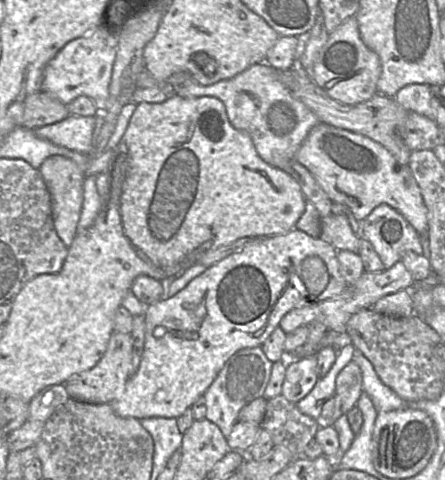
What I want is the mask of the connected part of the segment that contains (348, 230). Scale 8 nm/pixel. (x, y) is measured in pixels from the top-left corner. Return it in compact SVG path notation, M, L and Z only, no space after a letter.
M329 214L321 218L321 236L337 251L347 250L358 253L359 235L354 233L347 217Z

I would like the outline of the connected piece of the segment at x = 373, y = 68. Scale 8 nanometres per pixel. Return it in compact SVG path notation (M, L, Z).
M355 17L347 19L321 48L311 70L310 76L330 98L344 105L363 103L377 94L377 82L382 67L378 55L362 41Z

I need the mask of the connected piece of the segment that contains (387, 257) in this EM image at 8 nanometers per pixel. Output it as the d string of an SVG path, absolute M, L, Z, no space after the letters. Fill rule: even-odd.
M388 204L377 206L362 222L360 232L374 247L384 268L391 268L407 251L423 255L421 236L397 210Z

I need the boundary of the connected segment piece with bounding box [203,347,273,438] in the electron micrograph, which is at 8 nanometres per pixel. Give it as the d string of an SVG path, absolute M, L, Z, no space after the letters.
M261 347L244 348L237 351L223 366L216 379L204 393L206 402L205 418L216 424L225 438L228 438L238 421L240 410L251 401L264 397L271 376L273 363Z

